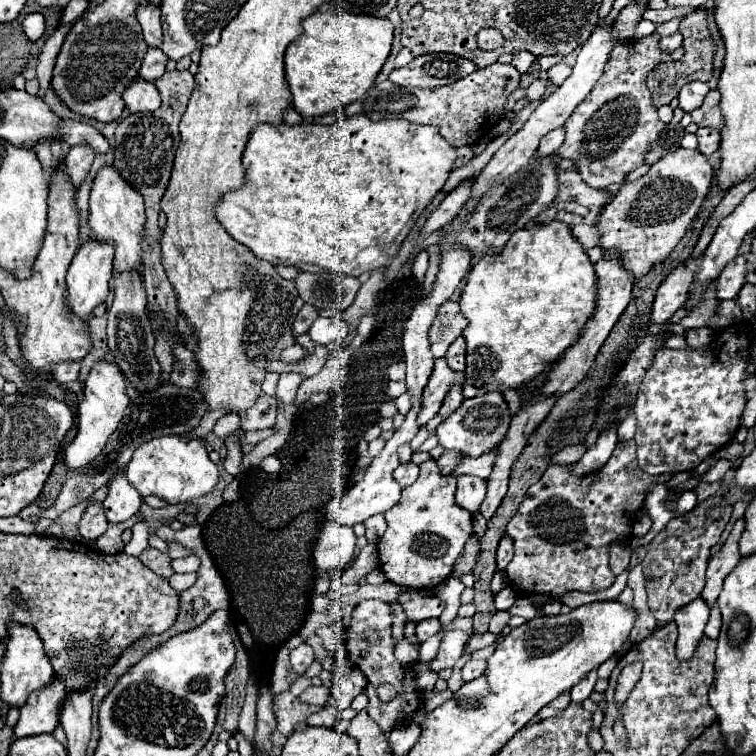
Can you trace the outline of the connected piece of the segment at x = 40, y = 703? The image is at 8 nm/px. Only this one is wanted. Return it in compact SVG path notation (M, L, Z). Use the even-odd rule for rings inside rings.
M54 675L52 683L30 693L28 701L20 707L20 721L14 729L14 739L28 735L52 733L60 723L60 707L66 695L64 683Z

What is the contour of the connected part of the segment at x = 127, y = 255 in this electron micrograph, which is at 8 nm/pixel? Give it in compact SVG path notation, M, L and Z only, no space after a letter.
M104 165L92 183L90 191L90 229L92 237L98 241L112 241L116 245L114 267L118 271L138 269L142 265L142 229L146 223L144 199L112 165Z

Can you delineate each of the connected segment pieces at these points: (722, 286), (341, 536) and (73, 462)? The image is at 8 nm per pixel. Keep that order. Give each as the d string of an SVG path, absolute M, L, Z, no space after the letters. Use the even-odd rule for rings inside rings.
M738 255L734 261L730 261L726 265L726 269L722 269L722 273L720 273L718 281L716 281L716 297L718 297L718 301L734 299L738 295L738 291L746 283L744 273L746 273L746 259L744 259L744 255Z
M326 523L320 531L318 543L312 551L314 567L318 573L344 571L354 559L356 535L352 527L342 527L340 523Z
M106 359L98 361L86 379L84 399L78 407L78 435L66 449L66 465L72 471L80 471L82 467L90 465L102 453L110 435L118 429L124 417L124 409L128 407L128 401L130 399L126 395L126 379L122 371Z

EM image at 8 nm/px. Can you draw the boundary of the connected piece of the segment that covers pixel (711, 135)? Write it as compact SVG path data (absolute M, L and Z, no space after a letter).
M698 129L696 131L696 137L698 137L698 151L706 157L710 157L714 151L718 151L720 147L720 131L716 129Z

